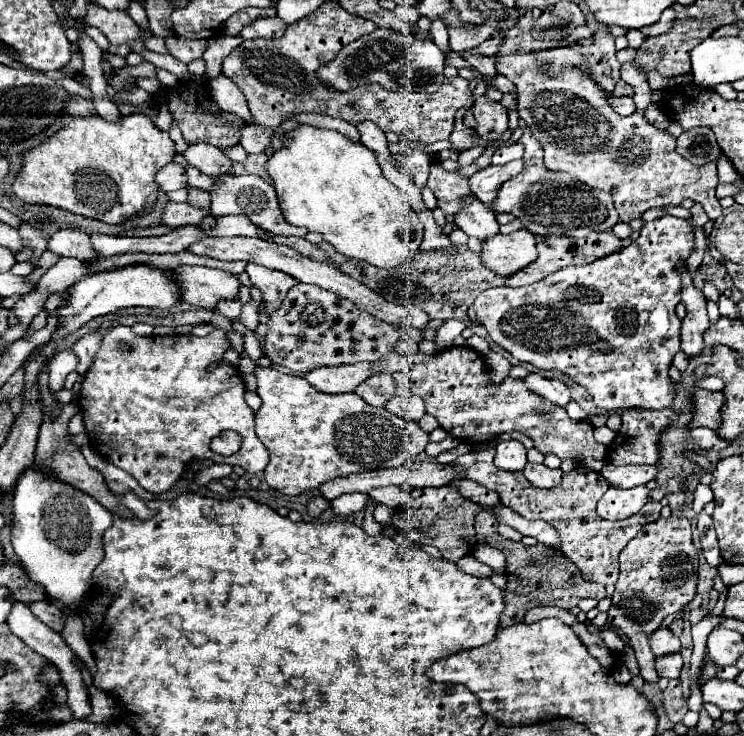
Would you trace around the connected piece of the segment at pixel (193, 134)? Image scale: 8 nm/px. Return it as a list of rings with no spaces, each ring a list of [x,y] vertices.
[[[177,80],[177,84],[173,88],[163,88],[159,90],[151,102],[155,106],[159,106],[161,102],[167,102],[167,108],[173,116],[173,120],[177,122],[177,126],[181,128],[183,132],[183,138],[189,142],[189,144],[197,144],[197,142],[205,142],[205,144],[213,144],[217,146],[219,150],[227,150],[231,146],[237,146],[239,140],[241,140],[241,128],[245,126],[245,122],[237,116],[237,114],[229,114],[229,112],[223,112],[213,96],[211,96],[211,90],[207,84],[197,84],[197,82],[191,82],[191,80]]]

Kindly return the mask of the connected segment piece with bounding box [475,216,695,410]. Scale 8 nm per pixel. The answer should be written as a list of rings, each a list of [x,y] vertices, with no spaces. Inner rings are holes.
[[[663,216],[647,222],[641,236],[619,254],[595,260],[589,266],[569,266],[531,286],[515,290],[503,290],[503,286],[499,286],[485,290],[475,300],[475,314],[495,344],[535,368],[565,372],[585,386],[593,402],[603,410],[669,408],[675,400],[675,384],[669,378],[669,368],[673,356],[681,348],[681,320],[675,314],[675,306],[681,302],[677,264],[685,262],[693,252],[693,238],[693,228],[687,220]],[[527,304],[551,308],[521,308]]]

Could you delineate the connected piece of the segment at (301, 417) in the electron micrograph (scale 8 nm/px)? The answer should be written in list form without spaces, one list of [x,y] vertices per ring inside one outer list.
[[[257,366],[253,374],[257,378],[257,394],[263,400],[259,412],[255,414],[255,432],[271,456],[265,468],[265,482],[285,496],[299,496],[337,476],[377,468],[397,468],[403,462],[415,458],[419,452],[423,452],[429,442],[429,434],[423,432],[419,424],[393,416],[385,408],[379,410],[367,406],[367,402],[363,402],[363,398],[354,392],[345,394],[317,392],[305,378],[281,374],[273,368],[263,366]]]

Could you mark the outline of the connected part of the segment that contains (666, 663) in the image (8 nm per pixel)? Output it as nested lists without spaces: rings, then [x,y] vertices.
[[[667,654],[667,656],[661,656],[655,660],[655,668],[657,668],[657,674],[661,678],[679,678],[681,674],[681,668],[683,668],[683,658],[681,654]]]

